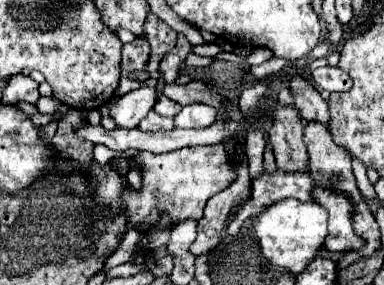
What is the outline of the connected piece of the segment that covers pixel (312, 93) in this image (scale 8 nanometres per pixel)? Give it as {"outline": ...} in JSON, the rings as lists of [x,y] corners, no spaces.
{"outline":[[[290,76],[288,86],[294,94],[294,104],[298,108],[298,114],[306,122],[320,122],[328,126],[330,114],[328,114],[328,104],[322,100],[320,92],[310,84],[310,80],[302,76]]]}

